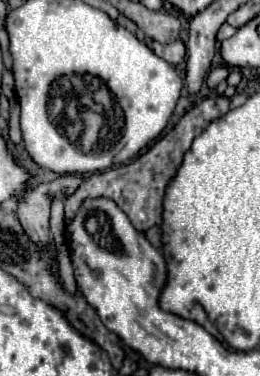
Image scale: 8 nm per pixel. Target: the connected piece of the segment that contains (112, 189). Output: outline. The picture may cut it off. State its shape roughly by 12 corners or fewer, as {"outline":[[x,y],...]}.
{"outline":[[206,97],[136,161],[92,173],[66,199],[110,197],[138,231],[158,225],[192,139],[230,109]]}

